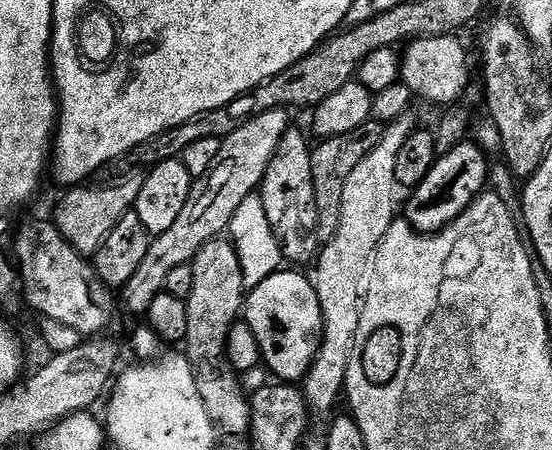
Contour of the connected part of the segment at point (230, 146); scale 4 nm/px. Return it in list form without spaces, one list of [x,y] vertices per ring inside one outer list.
[[[285,109],[265,111],[261,115],[251,117],[249,123],[245,123],[245,127],[237,127],[237,131],[233,131],[233,135],[223,138],[221,155],[217,159],[217,163],[213,163],[210,171],[192,184],[189,203],[185,203],[181,215],[177,215],[173,227],[169,227],[169,231],[158,234],[152,240],[149,252],[145,255],[144,261],[141,262],[141,267],[137,267],[133,279],[129,279],[129,283],[123,285],[121,290],[121,296],[123,296],[123,301],[121,297],[122,308],[124,305],[131,313],[146,315],[149,311],[149,303],[153,303],[153,299],[157,299],[157,295],[164,292],[165,279],[169,279],[171,272],[176,267],[191,264],[195,260],[197,251],[201,251],[201,247],[205,247],[205,243],[222,238],[230,230],[231,220],[233,214],[237,212],[237,207],[241,207],[243,200],[249,199],[249,195],[262,186],[265,171],[269,171],[269,163],[285,135],[285,131],[292,128],[293,121],[291,121],[291,117],[292,114]]]

